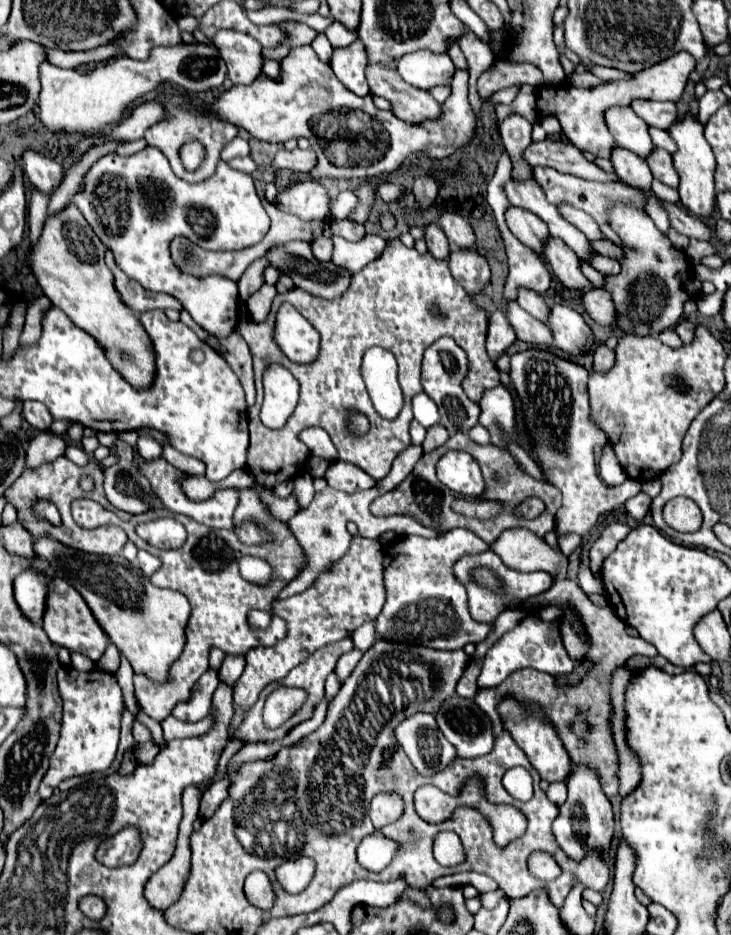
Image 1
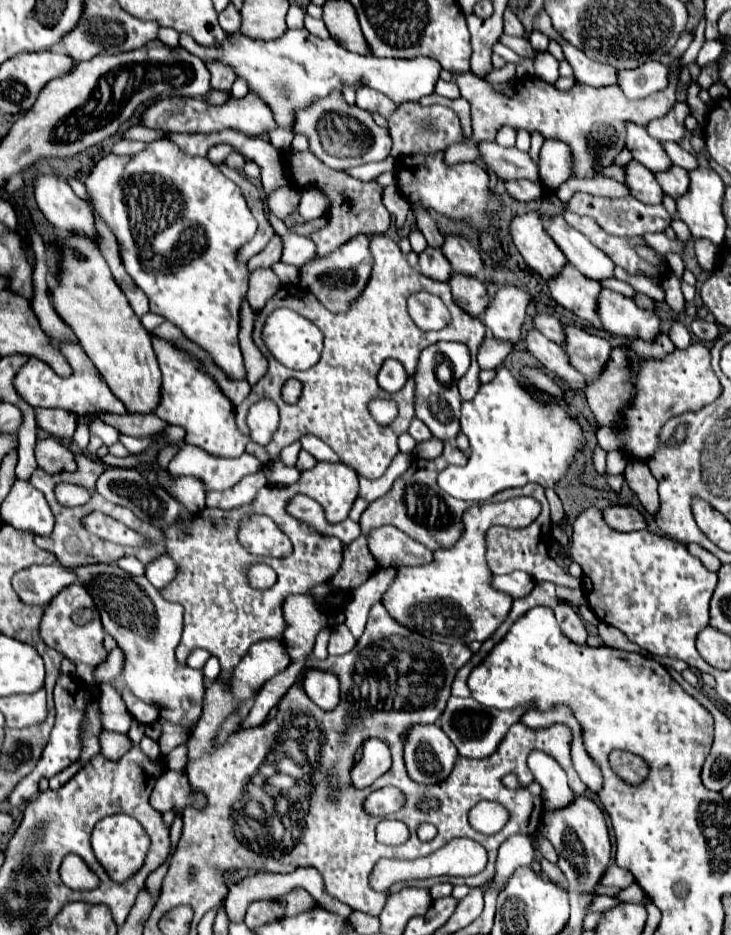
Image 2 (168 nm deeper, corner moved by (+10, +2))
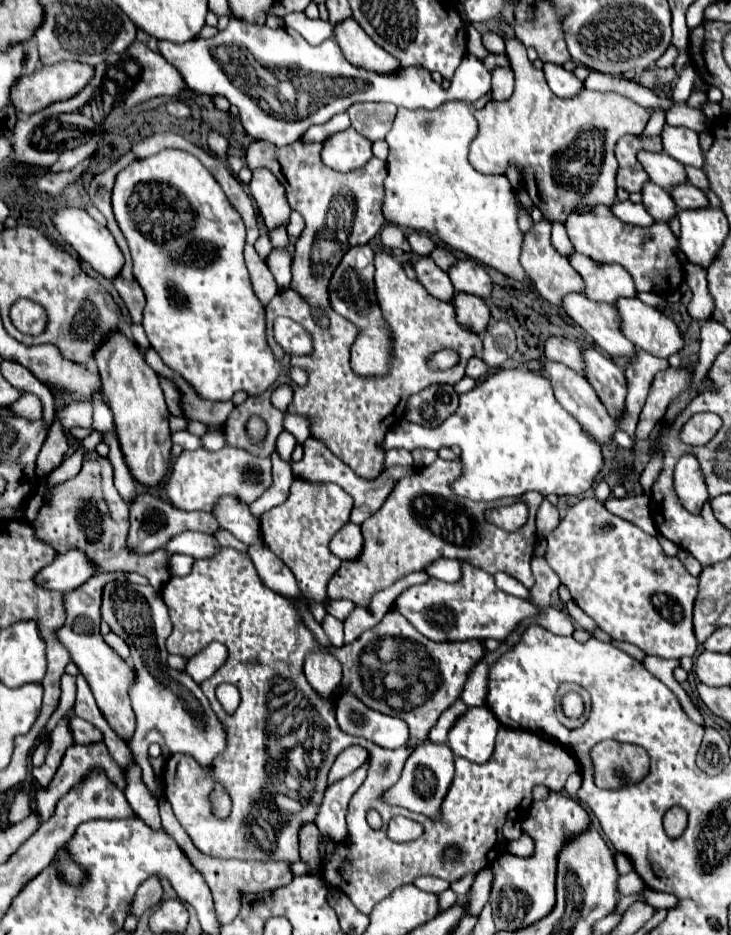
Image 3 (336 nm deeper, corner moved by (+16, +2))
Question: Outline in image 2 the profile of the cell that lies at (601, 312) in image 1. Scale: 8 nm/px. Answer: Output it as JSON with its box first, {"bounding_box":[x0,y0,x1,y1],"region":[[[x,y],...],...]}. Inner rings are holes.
{"bounding_box":[596,290,660,340],"region":[[[602,290],[598,294],[596,314],[604,330],[622,338],[652,340],[656,334],[660,334],[660,318],[656,312],[642,310],[632,302],[632,298],[612,290]]]}

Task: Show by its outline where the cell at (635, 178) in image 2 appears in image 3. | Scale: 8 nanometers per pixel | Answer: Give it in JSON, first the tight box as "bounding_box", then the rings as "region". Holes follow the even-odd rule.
{"bounding_box":[642,182,678,222],"region":[[[646,182],[644,190],[642,190],[642,204],[648,210],[648,214],[656,220],[656,222],[670,222],[672,218],[678,216],[678,206],[676,202],[670,198],[668,192],[664,192],[660,186],[656,186],[654,182]]]}

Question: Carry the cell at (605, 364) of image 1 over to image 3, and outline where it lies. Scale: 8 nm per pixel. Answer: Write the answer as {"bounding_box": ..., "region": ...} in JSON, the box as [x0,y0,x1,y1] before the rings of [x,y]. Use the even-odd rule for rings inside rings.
{"bounding_box":[618,350,668,438],"region":[[[638,350],[636,358],[626,368],[626,380],[628,380],[628,396],[626,396],[626,412],[624,420],[618,422],[618,428],[626,430],[634,438],[634,428],[638,422],[638,414],[646,402],[650,382],[654,376],[668,368],[668,360],[654,358],[652,354]]]}

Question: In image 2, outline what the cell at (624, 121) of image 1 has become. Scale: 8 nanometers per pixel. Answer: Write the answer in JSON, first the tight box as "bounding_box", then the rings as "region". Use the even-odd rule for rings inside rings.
{"bounding_box":[626,122,672,172],"region":[[[626,122],[626,148],[630,150],[632,158],[642,162],[648,170],[658,172],[672,166],[666,152],[662,152],[662,144],[646,134],[646,130],[634,122]]]}

